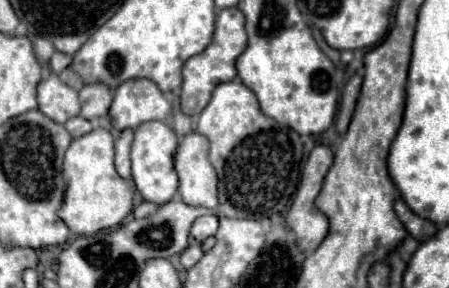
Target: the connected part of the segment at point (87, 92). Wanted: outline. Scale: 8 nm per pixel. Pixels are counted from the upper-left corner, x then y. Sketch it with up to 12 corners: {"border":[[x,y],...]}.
{"border":[[104,82],[82,86],[82,116],[108,114],[112,90]]}

